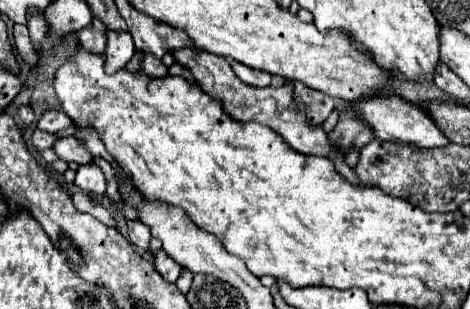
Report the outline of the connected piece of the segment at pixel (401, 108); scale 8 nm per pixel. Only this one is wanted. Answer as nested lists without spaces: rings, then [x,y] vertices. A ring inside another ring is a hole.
[[[376,96],[370,100],[358,102],[358,110],[360,110],[364,122],[372,126],[374,136],[380,140],[388,140],[388,142],[396,142],[396,144],[412,144],[412,146],[420,146],[420,148],[436,148],[436,146],[442,148],[448,144],[448,138],[442,136],[436,122],[430,120],[430,114],[422,106],[412,104],[406,98]]]

